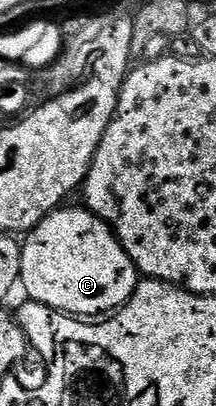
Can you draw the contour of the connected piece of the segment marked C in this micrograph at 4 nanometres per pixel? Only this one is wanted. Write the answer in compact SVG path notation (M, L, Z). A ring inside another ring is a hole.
M69 205L52 210L36 228L24 235L21 242L20 289L25 289L24 297L28 301L50 306L63 314L105 316L116 312L135 292L139 281L137 265L113 233L112 226L107 225L98 214L92 214L88 208Z

